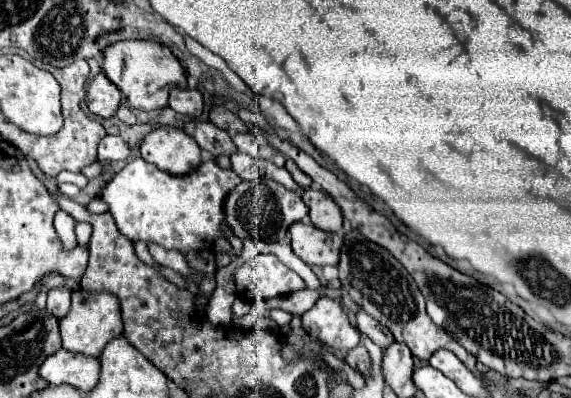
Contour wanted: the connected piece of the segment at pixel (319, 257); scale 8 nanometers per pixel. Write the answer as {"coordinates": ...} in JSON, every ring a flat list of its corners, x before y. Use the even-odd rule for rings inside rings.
{"coordinates":[[297,221,289,227,293,253,303,259,307,265,337,265,341,255,343,237,337,233,327,233,315,229,315,225,307,221]]}

